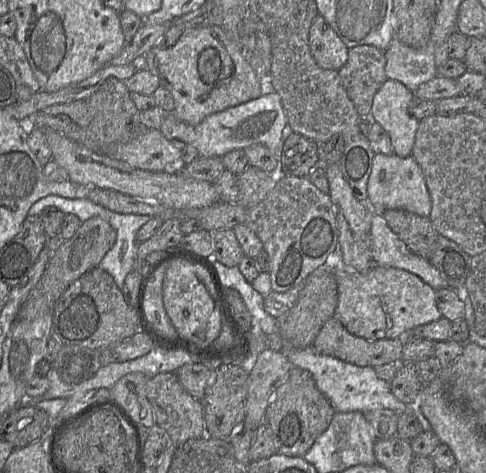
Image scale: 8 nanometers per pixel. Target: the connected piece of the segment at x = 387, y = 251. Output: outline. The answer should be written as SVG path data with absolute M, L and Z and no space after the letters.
M373 212L371 217L371 251L374 265L406 270L436 291L447 288L429 260L413 254L390 230L382 212Z

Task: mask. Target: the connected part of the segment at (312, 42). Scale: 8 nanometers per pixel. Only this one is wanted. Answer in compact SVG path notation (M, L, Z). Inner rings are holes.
M319 14L310 27L308 45L322 69L339 71L347 62L349 49Z

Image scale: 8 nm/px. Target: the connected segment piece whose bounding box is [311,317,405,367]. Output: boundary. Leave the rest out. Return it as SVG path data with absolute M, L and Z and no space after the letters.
M332 317L321 328L312 348L327 356L360 367L378 367L400 363L405 339L368 341L349 333L342 323Z

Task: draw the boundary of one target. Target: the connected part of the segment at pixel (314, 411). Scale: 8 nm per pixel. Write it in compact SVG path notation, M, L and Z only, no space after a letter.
M293 367L270 401L264 423L272 432L277 453L303 457L316 439L328 428L335 409L317 388L313 375L302 368Z

